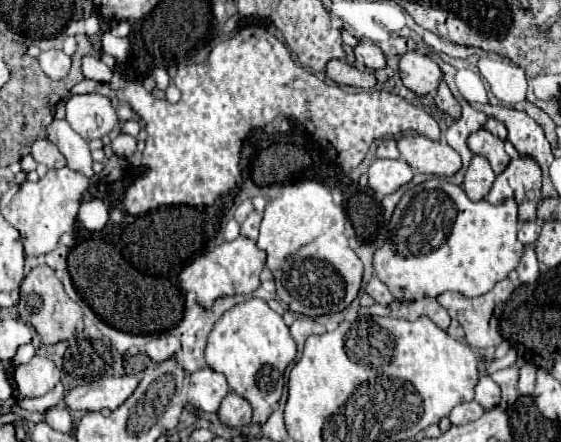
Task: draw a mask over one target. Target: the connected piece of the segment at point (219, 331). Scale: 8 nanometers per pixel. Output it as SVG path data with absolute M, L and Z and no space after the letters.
M259 298L245 300L227 310L209 332L205 348L207 366L221 372L227 378L231 392L251 404L251 424L263 424L271 416L273 404L279 402L283 392L283 372L293 362L295 354L295 340L291 338L283 318Z

